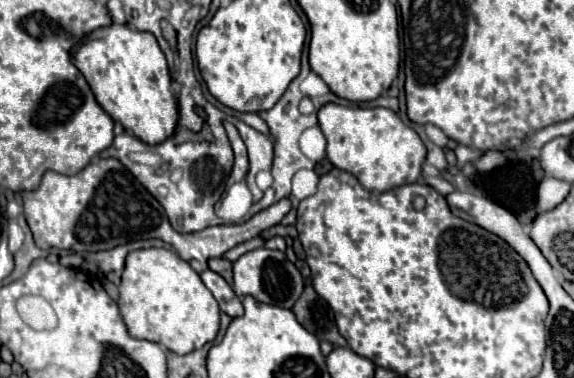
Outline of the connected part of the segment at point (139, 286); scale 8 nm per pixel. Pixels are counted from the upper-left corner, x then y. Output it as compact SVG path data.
M143 248L127 254L119 284L119 310L135 338L157 342L175 354L189 354L219 332L219 304L201 276L167 248Z

